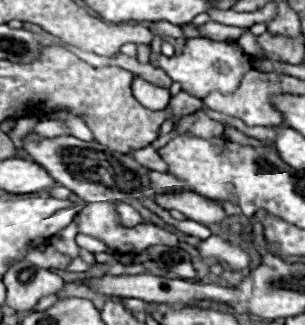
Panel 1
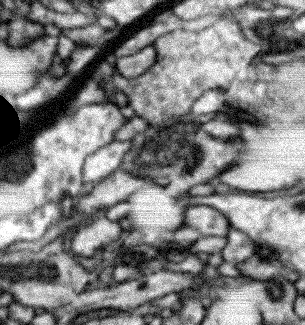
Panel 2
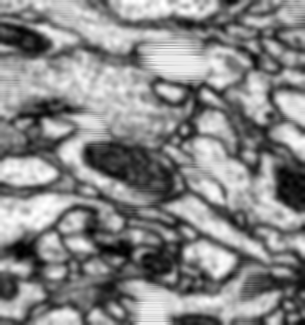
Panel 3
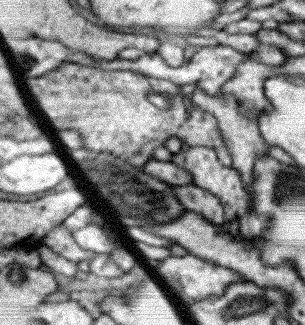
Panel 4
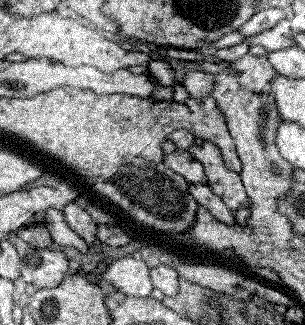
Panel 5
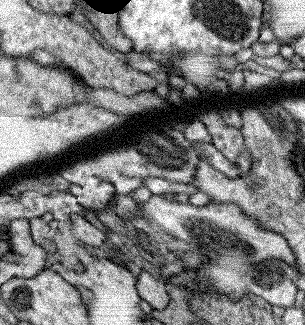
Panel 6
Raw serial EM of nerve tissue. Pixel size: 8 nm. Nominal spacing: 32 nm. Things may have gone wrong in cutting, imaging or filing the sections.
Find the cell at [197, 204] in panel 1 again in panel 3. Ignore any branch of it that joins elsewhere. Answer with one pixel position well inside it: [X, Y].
[188, 208]

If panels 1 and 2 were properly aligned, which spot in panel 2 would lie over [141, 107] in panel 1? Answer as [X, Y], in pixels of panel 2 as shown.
[145, 75]

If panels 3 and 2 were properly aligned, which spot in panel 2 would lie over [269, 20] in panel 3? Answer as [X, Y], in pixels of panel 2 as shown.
[48, 19]

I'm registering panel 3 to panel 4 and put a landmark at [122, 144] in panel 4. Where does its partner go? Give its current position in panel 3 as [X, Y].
[137, 133]

